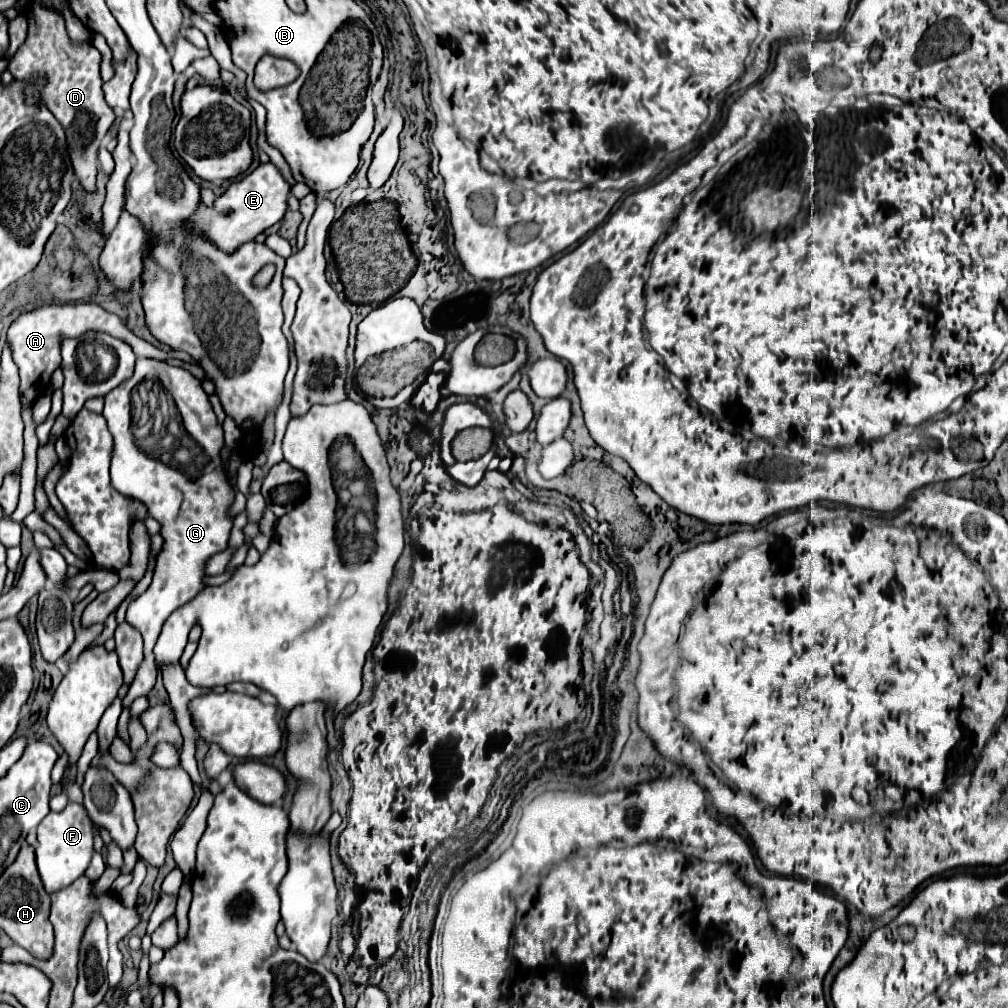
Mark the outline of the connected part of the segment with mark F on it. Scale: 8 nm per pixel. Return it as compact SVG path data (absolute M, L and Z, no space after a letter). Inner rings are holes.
M69 801L61 813L49 813L37 827L37 867L47 893L55 893L79 879L89 867L93 853L93 821L87 811Z

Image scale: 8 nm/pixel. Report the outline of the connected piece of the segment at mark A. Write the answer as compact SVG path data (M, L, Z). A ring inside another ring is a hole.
M51 303L51 305L43 305L35 311L19 315L7 331L7 345L11 349L15 365L19 367L19 379L21 379L19 397L21 397L23 409L33 407L39 393L43 393L49 387L53 371L61 365L61 341L69 339L69 337L81 337L87 331L109 333L111 337L117 337L117 339L129 343L137 357L151 357L151 359L163 359L165 357L165 353L161 349L157 349L151 343L133 335L117 315L101 309L95 303L77 303L77 305Z

